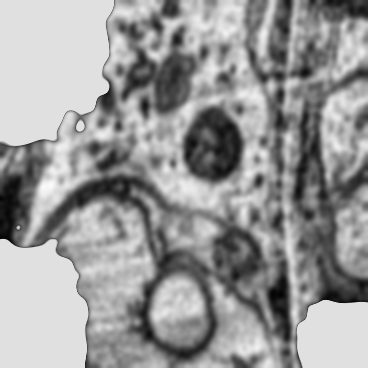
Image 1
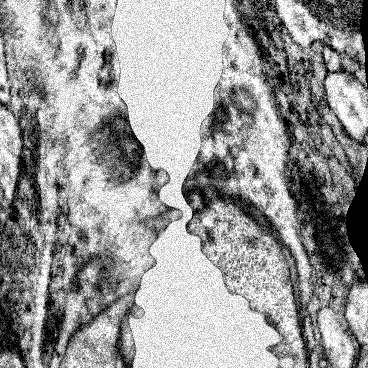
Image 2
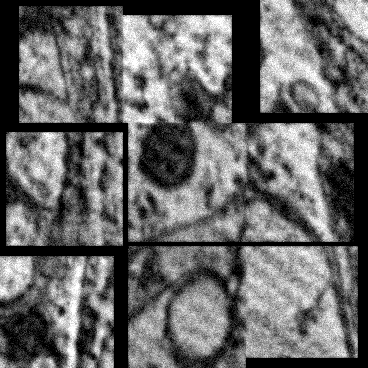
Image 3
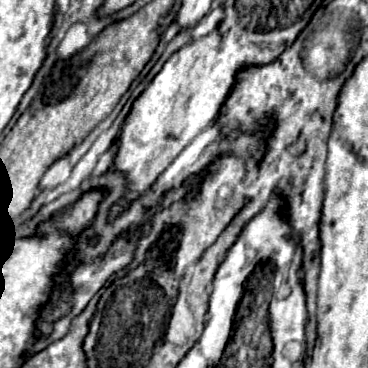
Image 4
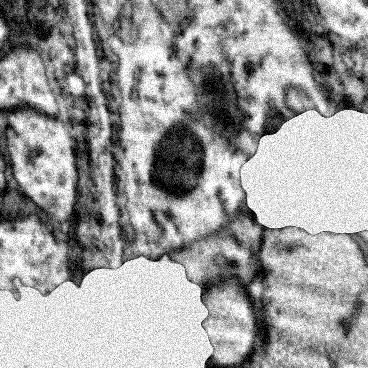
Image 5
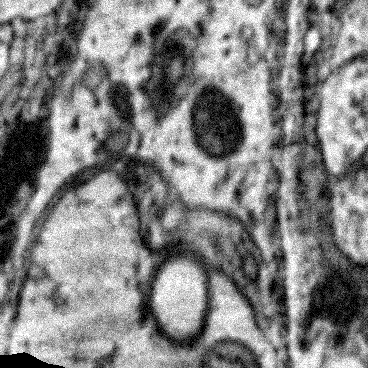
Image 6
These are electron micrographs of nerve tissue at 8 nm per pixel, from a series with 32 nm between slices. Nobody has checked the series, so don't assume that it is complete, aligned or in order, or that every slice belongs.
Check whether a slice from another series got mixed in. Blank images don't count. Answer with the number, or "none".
4

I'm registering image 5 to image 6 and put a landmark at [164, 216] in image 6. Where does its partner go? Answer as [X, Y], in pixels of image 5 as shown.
[236, 246]

